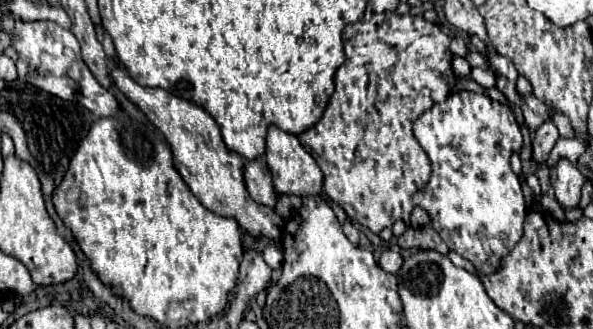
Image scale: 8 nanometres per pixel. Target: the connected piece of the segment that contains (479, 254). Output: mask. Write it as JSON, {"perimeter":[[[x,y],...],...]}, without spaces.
{"perimeter":[[[454,91],[444,103],[434,105],[418,117],[414,123],[414,135],[432,161],[432,175],[426,187],[412,195],[412,201],[430,215],[430,225],[446,241],[448,249],[474,263],[480,273],[494,273],[520,241],[526,217],[522,185],[518,175],[510,169],[510,155],[522,147],[522,133],[512,109],[474,91]]]}

